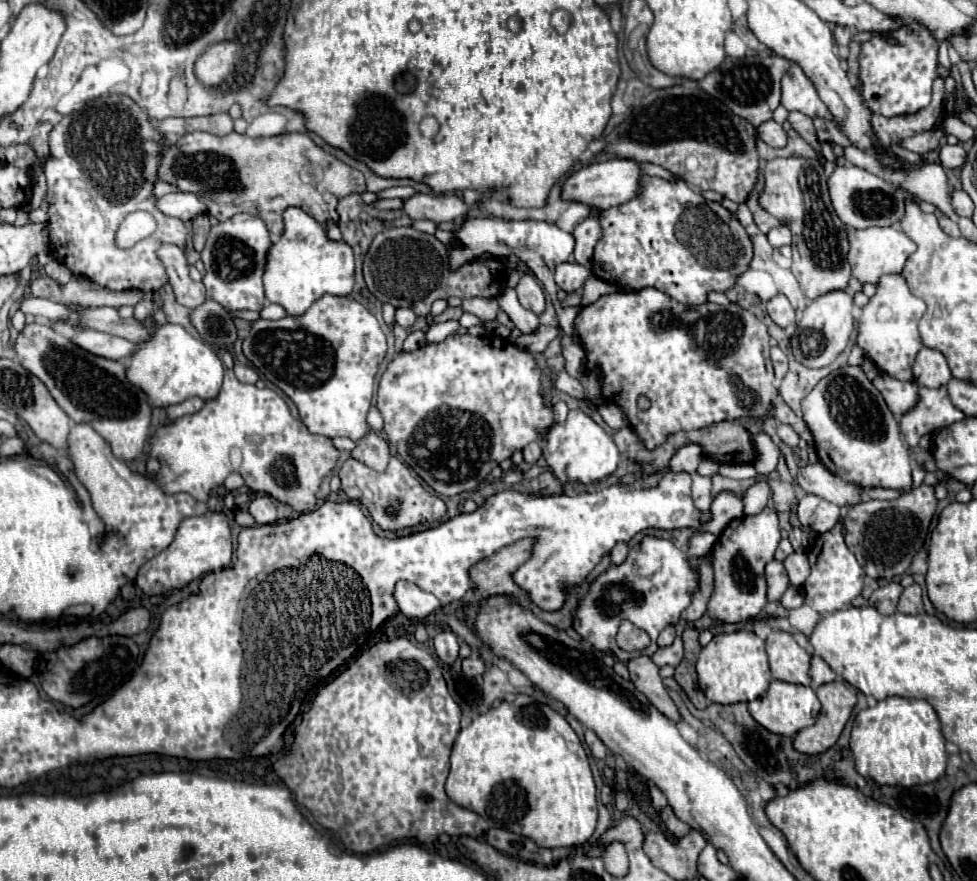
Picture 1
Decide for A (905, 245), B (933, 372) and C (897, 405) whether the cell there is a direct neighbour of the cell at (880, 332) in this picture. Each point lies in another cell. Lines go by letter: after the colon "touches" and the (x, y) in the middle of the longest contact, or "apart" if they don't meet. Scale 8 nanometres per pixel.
A: touches (887, 274)
B: touches (913, 362)
C: touches (895, 377)

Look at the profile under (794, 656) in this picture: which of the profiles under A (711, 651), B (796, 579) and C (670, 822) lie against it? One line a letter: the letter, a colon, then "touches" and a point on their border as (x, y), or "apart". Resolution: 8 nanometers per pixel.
A: touches (767, 659)
B: apart
C: apart

